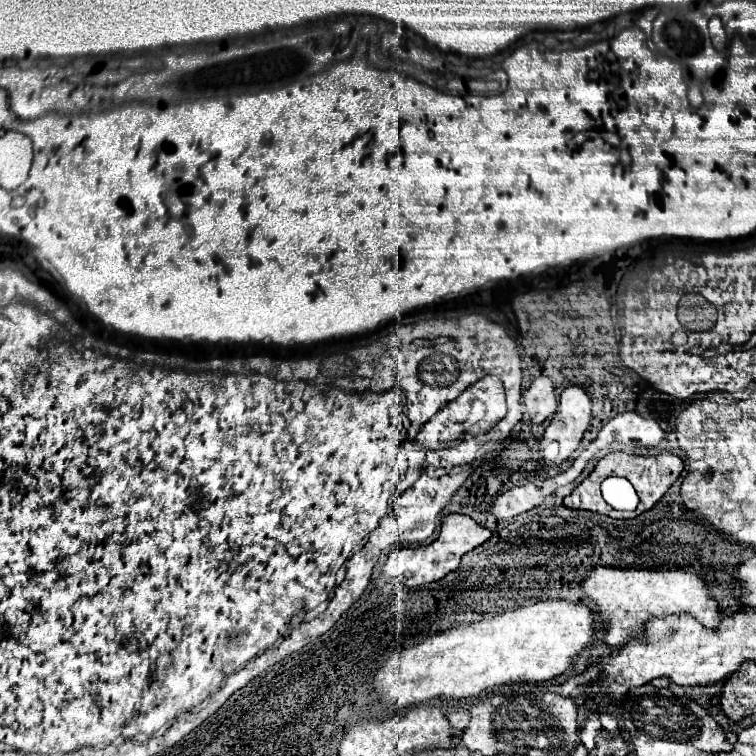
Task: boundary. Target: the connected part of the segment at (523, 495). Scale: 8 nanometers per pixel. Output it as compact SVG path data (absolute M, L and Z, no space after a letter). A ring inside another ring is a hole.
M525 483L525 485L513 487L497 497L497 501L493 505L493 513L499 519L517 517L517 515L541 505L545 501L545 497L549 495L549 491L551 489L541 487L541 485L537 487L535 483Z

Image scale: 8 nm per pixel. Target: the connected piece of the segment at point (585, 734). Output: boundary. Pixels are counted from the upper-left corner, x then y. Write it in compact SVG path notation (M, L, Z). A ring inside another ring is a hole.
M587 717L587 721L581 727L580 739L581 743L591 751L595 747L595 737L601 731L601 723L597 717Z

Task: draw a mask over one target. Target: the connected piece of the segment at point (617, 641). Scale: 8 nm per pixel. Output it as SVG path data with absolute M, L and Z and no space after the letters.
M597 567L581 583L581 593L591 599L601 615L611 621L609 631L599 631L599 637L611 647L623 647L631 639L645 635L645 623L651 617L669 617L689 613L701 625L717 629L723 613L719 603L711 597L705 581L697 573L685 573L677 569L669 571L641 571L641 569L611 569Z

